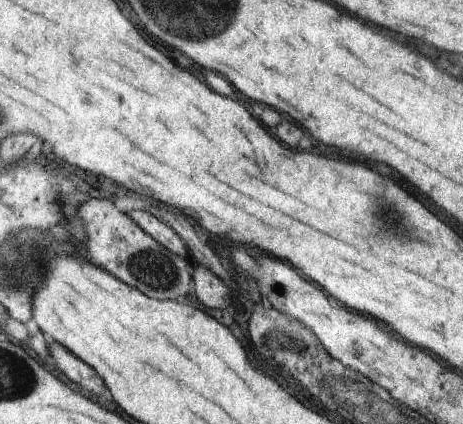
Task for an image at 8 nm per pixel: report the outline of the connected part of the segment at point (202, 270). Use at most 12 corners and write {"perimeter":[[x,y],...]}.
{"perimeter":[[194,265],[195,295],[210,311],[225,311],[230,289],[216,272]]}

